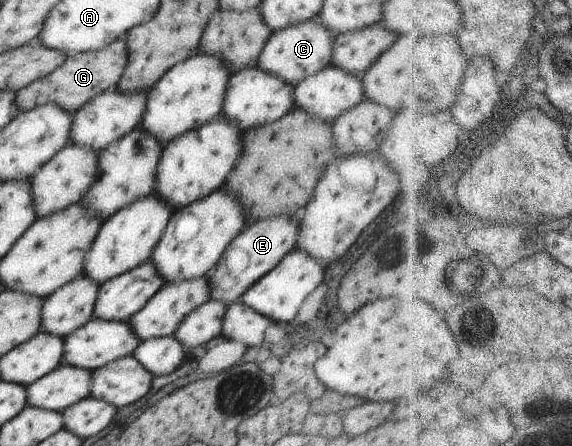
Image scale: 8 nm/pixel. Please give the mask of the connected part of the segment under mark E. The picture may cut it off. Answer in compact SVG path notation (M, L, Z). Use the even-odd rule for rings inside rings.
M287 215L271 217L257 221L245 229L227 248L218 264L207 275L212 289L212 299L227 302L231 305L239 301L244 291L259 281L268 271L292 250L296 249L299 240L300 221Z

